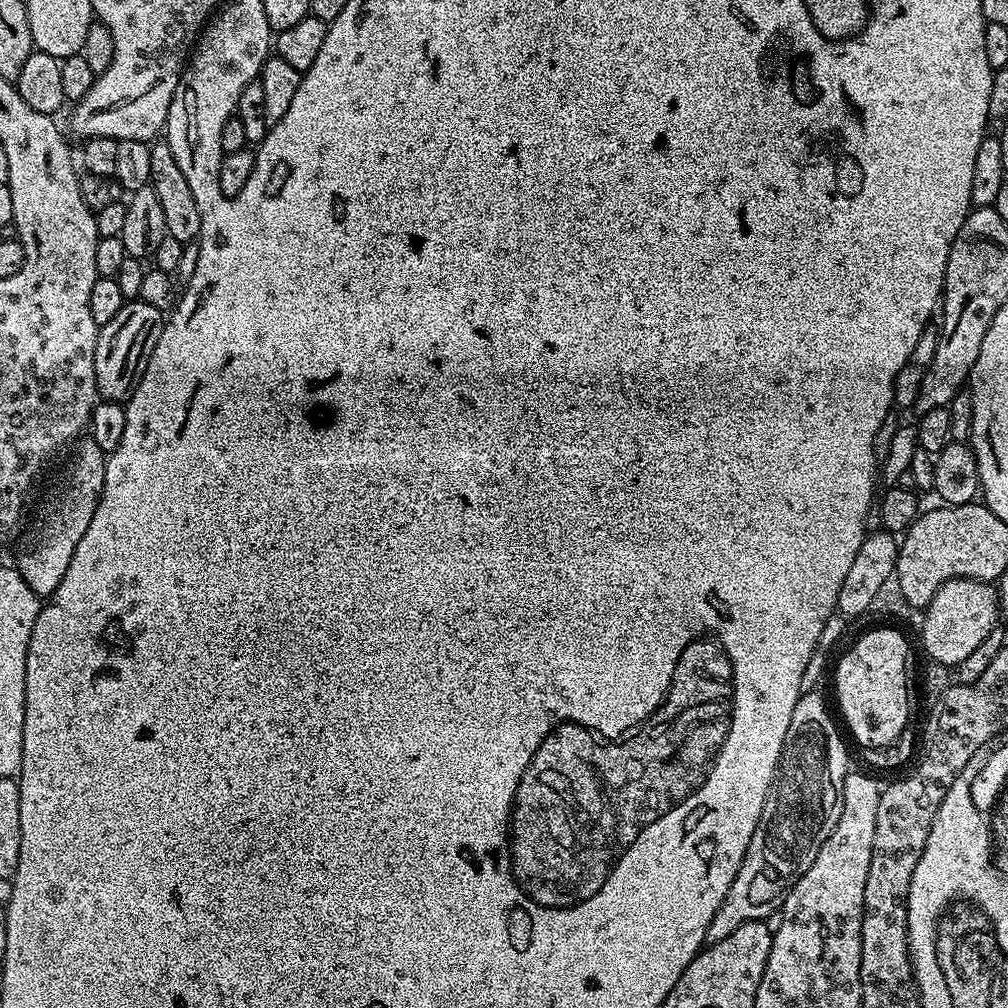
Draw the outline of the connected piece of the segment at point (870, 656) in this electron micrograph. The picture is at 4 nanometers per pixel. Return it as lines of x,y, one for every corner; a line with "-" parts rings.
876,628
873,632
868,632
865,636
860,636
852,644
852,649
840,660
840,665
836,668
836,700
840,703
840,712
844,715
843,727
848,727
847,735
857,740
864,747
864,750
873,748
884,748
888,744
893,744
895,740
901,739
905,735
904,727
908,724
908,640
896,628

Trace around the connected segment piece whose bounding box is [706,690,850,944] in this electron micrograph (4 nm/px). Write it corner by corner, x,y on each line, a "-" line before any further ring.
816,690
803,693
794,706
768,800
762,806
754,838
750,838
750,846
746,846
746,858
742,858
742,866
738,866
738,874
734,882
730,882
718,914
714,914
714,922
706,929
708,944
722,942
722,938
734,934
734,930
746,922
765,921
768,916
779,913
789,888
810,862
818,858
822,842
826,842
834,826
838,826
840,797
850,771
848,748
841,729
838,724
836,729
828,713
827,702
819,694

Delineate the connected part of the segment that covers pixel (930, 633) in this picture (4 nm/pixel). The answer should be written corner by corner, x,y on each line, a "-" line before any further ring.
951,580
934,594
928,607
923,609
920,640
929,661
958,666
976,649
986,634
998,624
998,592
983,580

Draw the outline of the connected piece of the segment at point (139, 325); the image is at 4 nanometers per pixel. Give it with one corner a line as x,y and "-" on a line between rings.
137,298
125,302
110,322
99,325
94,350
94,374
97,393
104,400
127,402
131,398
138,382
142,382
142,374
146,374
150,354
154,354
165,319
165,313

